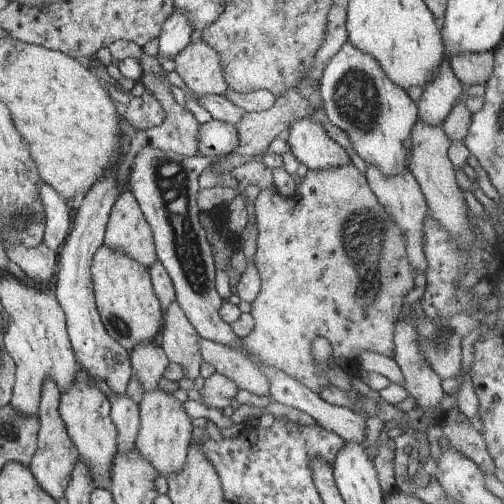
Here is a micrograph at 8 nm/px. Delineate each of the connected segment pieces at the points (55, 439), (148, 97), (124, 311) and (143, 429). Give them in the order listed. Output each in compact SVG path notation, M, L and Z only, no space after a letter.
M46 378L37 415L40 422L37 432L37 449L29 464L29 468L38 484L55 499L65 496L66 486L70 484L70 478L72 478L72 470L74 470L79 460L79 452L67 432L62 416L60 416L60 398L61 391L58 390L56 382Z
M146 92L130 100L122 117L126 118L134 128L143 131L162 126L166 120L166 113L159 100L156 100L153 94Z
M104 244L93 256L91 272L95 303L106 332L126 350L133 350L140 342L158 340L163 326L164 310L154 292L149 269L132 260L124 250L110 248Z
M162 389L144 391L138 400L139 432L135 442L137 450L164 477L180 472L184 468L188 448L193 441L192 418L178 399Z

